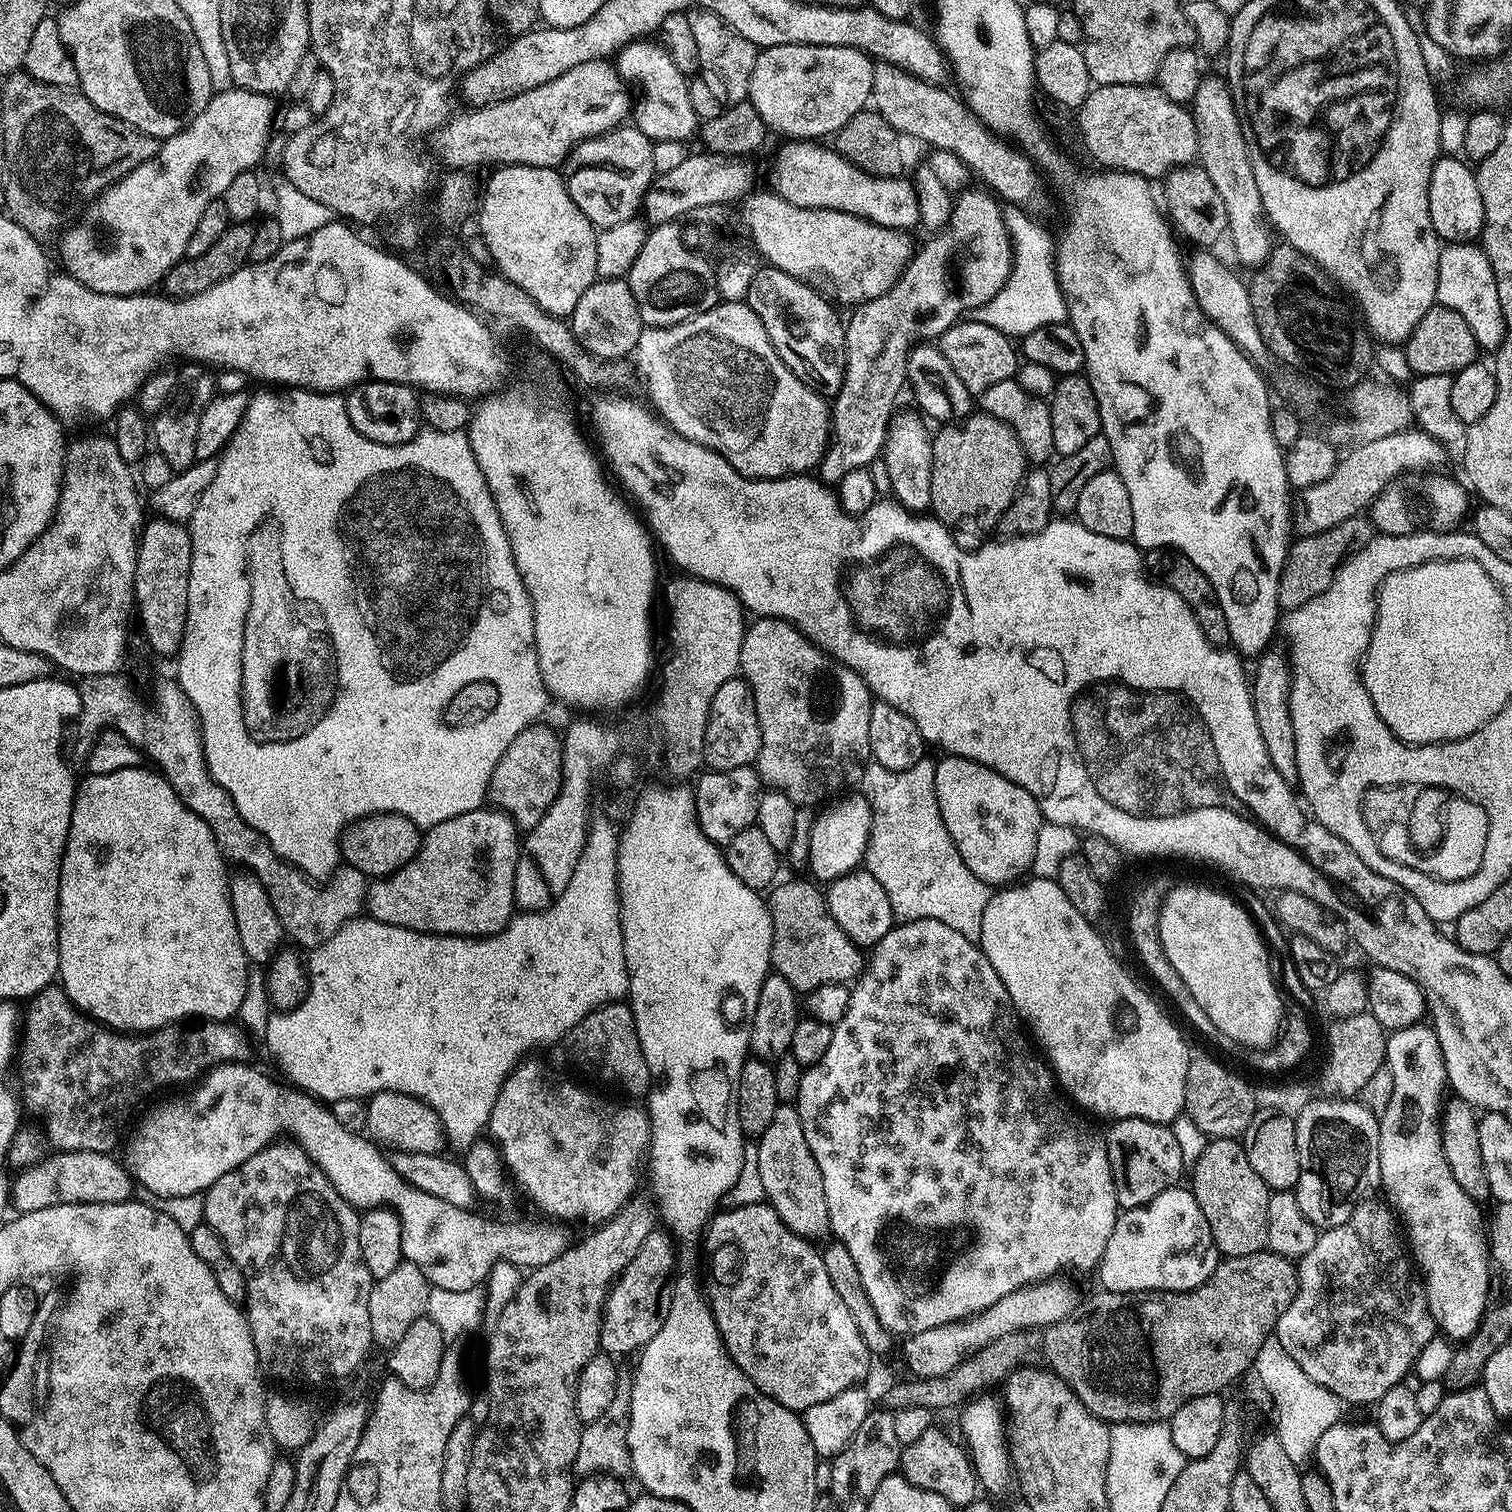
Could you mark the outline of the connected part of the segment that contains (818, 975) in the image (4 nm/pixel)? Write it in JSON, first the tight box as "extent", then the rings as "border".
{"extent":[767,880,866,994],"border":[[[808,880],[777,883],[767,897],[774,926],[772,968],[775,975],[790,982],[797,994],[813,992],[818,986],[848,984],[866,968],[866,956],[860,945],[848,937],[838,922],[834,922],[825,893],[821,889],[819,892],[815,888],[817,885]]]}

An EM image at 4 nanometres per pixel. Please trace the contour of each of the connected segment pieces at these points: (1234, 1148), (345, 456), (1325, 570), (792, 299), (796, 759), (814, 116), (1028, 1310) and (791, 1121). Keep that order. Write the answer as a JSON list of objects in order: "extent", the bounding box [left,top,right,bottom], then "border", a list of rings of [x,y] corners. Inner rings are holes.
[{"extent":[1190,1138,1270,1257],"border":[[[1236,1138],[1209,1139],[1196,1165],[1190,1170],[1190,1189],[1206,1216],[1210,1234],[1221,1257],[1245,1256],[1265,1251],[1266,1206],[1270,1190],[1258,1173],[1250,1167],[1243,1143]]]},{"extent":[175,388,550,882],"border":[[[302,388],[272,391],[276,392],[260,392],[249,399],[248,409],[238,430],[218,458],[220,465],[214,474],[214,482],[206,486],[198,502],[198,510],[194,510],[192,515],[192,561],[188,575],[190,590],[186,606],[186,630],[180,643],[180,665],[177,666],[175,675],[178,677],[180,689],[184,691],[200,719],[200,737],[204,743],[204,757],[212,781],[232,800],[245,823],[258,834],[262,834],[262,838],[272,847],[276,856],[304,873],[309,880],[324,882],[337,871],[338,841],[350,825],[363,820],[365,816],[375,816],[377,812],[402,814],[410,818],[410,822],[417,824],[421,830],[427,830],[438,822],[446,822],[446,818],[458,818],[458,814],[485,807],[494,770],[511,743],[504,740],[504,744],[500,746],[484,736],[482,742],[476,744],[472,732],[444,732],[441,717],[444,717],[444,712],[449,709],[452,701],[468,687],[468,676],[484,676],[484,670],[488,676],[492,674],[494,680],[500,680],[500,698],[504,698],[514,710],[524,710],[533,722],[540,720],[544,707],[547,706],[548,700],[550,701],[550,693],[542,682],[538,666],[532,603],[522,582],[522,574],[518,574],[518,566],[504,523],[494,506],[494,498],[490,494],[486,478],[474,458],[469,433],[422,430],[405,444],[379,444],[354,430],[354,422],[350,422],[348,405],[343,395]],[[260,528],[276,528],[276,540],[280,540],[280,572],[272,572],[272,576],[284,576],[284,582],[294,594],[294,598],[300,598],[302,602],[312,602],[322,620],[320,634],[324,640],[318,642],[326,646],[326,654],[318,656],[318,646],[314,644],[312,648],[316,648],[316,654],[312,656],[312,652],[308,652],[306,658],[310,658],[308,662],[328,664],[328,678],[314,676],[308,666],[298,666],[298,670],[302,672],[298,672],[296,692],[292,690],[290,694],[300,694],[302,702],[308,700],[308,704],[324,704],[318,708],[314,706],[312,718],[304,726],[304,730],[282,738],[258,736],[252,726],[242,724],[242,718],[248,716],[240,716],[246,714],[246,624],[254,588],[252,582],[246,580],[246,552],[250,550],[252,564],[252,536],[256,536]]]},{"extent":[1278,515,1374,610],"border":[[[1367,515],[1346,518],[1346,522],[1338,522],[1330,530],[1313,536],[1300,536],[1288,549],[1288,557],[1282,570],[1282,578],[1278,582],[1278,602],[1281,609],[1291,610],[1298,606],[1306,606],[1310,598],[1318,598],[1332,584],[1336,570],[1352,555],[1362,550],[1366,542],[1374,535],[1374,525]]]},{"extent":[746,266,846,398],"border":[[[760,266],[754,274],[754,282],[750,282],[746,303],[750,306],[750,310],[754,310],[754,314],[758,314],[758,318],[762,318],[762,326],[766,326],[766,334],[770,334],[770,342],[778,358],[786,362],[788,369],[808,388],[814,389],[825,398],[834,398],[844,381],[846,324],[842,316],[840,320],[839,314],[832,309],[833,301],[827,295],[819,296],[815,291],[819,292],[811,283],[802,281],[797,276],[791,276],[771,266]]]},{"extent":[740,616,874,806],"border":[[[761,616],[753,619],[744,629],[744,641],[740,651],[740,672],[742,678],[750,686],[754,694],[754,706],[758,710],[758,726],[760,727],[760,753],[756,755],[755,769],[760,774],[760,779],[769,789],[786,794],[790,802],[797,806],[816,806],[819,800],[827,801],[833,794],[839,793],[843,784],[859,785],[860,777],[864,775],[864,765],[871,757],[870,750],[870,710],[874,697],[866,682],[854,670],[845,664],[840,664],[832,659],[827,652],[817,648],[807,636],[803,636],[791,620],[776,620],[772,616]]]},{"extent":[747,44,875,138],"border":[[[787,44],[761,48],[751,71],[747,103],[758,110],[768,129],[781,132],[784,138],[831,137],[854,114],[869,107],[875,69],[871,56],[846,46]]]},{"extent":[904,1282,1077,1380],"border":[[[1038,1282],[1033,1286],[1020,1288],[1006,1298],[994,1302],[985,1312],[977,1312],[963,1320],[953,1320],[951,1324],[943,1324],[934,1330],[922,1330],[918,1334],[907,1337],[904,1344],[904,1364],[912,1371],[913,1377],[921,1380],[948,1376],[950,1370],[957,1368],[969,1356],[975,1356],[981,1348],[990,1342],[1002,1338],[1011,1332],[1028,1332],[1037,1328],[1043,1330],[1049,1324],[1066,1318],[1077,1306],[1077,1299],[1072,1298],[1060,1284],[1056,1282]]]},{"extent":[756,1102,829,1238],"border":[[[788,1102],[781,1103],[774,1110],[774,1118],[770,1118],[770,1126],[758,1138],[756,1144],[758,1154],[758,1174],[762,1177],[762,1186],[767,1203],[786,1222],[786,1226],[794,1234],[805,1238],[820,1236],[829,1231],[828,1211],[826,1210],[826,1190],[822,1190],[822,1170],[818,1170],[818,1162],[814,1162],[814,1154],[810,1154],[810,1146],[806,1142],[806,1134],[802,1134],[802,1118],[798,1118],[798,1110]]]}]

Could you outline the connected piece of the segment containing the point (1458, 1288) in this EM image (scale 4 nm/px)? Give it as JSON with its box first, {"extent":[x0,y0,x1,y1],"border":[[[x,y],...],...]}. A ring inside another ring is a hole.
{"extent":[1378,1022,1490,1342],"border":[[[1424,1022],[1395,1029],[1386,1039],[1384,1062],[1393,1075],[1394,1092],[1386,1112],[1378,1118],[1380,1188],[1406,1229],[1437,1329],[1455,1342],[1465,1342],[1478,1330],[1490,1307],[1490,1247],[1479,1203],[1454,1182],[1442,1150],[1439,1119],[1448,1074],[1438,1034]]]}

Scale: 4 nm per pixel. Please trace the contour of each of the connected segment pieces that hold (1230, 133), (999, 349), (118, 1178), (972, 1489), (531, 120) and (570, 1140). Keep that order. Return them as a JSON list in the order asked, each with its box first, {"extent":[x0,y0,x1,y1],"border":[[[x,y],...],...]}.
[{"extent":[1190,78,1274,269],"border":[[[1205,78],[1198,86],[1198,94],[1192,99],[1190,111],[1196,122],[1200,147],[1198,164],[1206,170],[1206,174],[1210,174],[1214,190],[1218,190],[1218,195],[1222,197],[1222,206],[1226,206],[1227,235],[1230,240],[1232,236],[1232,248],[1246,267],[1259,269],[1272,253],[1274,232],[1264,214],[1262,194],[1258,194],[1258,182],[1254,179],[1254,166],[1250,162],[1250,150],[1246,146],[1227,83],[1223,79]]]},{"extent":[938,319,1018,398],"border":[[[963,319],[951,324],[938,338],[938,346],[942,354],[946,354],[946,362],[954,366],[954,374],[962,378],[962,386],[966,386],[966,390],[976,398],[997,382],[1013,379],[1018,371],[1017,345],[1009,337],[982,322]]]},{"extent":[10,1150,133,1213],"border":[[[63,1150],[57,1151],[54,1155],[57,1156],[49,1155],[42,1162],[21,1171],[17,1175],[20,1177],[11,1181],[10,1200],[17,1213],[46,1210],[50,1206],[59,1204],[124,1204],[133,1199],[133,1178],[117,1157],[115,1160],[115,1155],[106,1152],[66,1152]]]},{"extent":[898,1426,978,1510],"border":[[[933,1426],[916,1441],[901,1447],[898,1472],[914,1486],[946,1498],[946,1502],[953,1509],[963,1510],[967,1504],[978,1499],[978,1481],[972,1468],[971,1456],[968,1455],[965,1445],[959,1439],[956,1440],[951,1440],[940,1426]]]},{"extent":[434,59,630,170],"border":[[[607,59],[591,60],[590,62],[582,62],[578,66],[574,66],[570,70],[566,70],[566,74],[562,74],[558,78],[554,78],[550,82],[546,82],[537,88],[531,88],[525,92],[520,92],[517,96],[511,96],[505,100],[499,100],[493,104],[481,104],[473,107],[472,112],[464,112],[461,116],[455,115],[439,132],[435,133],[434,141],[436,140],[436,148],[439,154],[448,162],[449,169],[464,170],[468,168],[484,168],[487,164],[491,166],[507,166],[509,164],[525,164],[526,166],[538,166],[539,168],[554,168],[559,169],[564,161],[568,159],[568,154],[571,152],[575,144],[580,144],[584,140],[588,140],[591,136],[600,136],[603,132],[609,132],[611,128],[619,128],[625,123],[624,120],[630,116],[630,100],[623,92],[622,81],[620,77],[614,74],[613,65]]]},{"extent":[487,1059,652,1222],"border":[[[521,1059],[520,1063],[512,1069],[510,1075],[504,1080],[502,1090],[498,1090],[498,1098],[490,1110],[488,1119],[487,1135],[492,1135],[496,1148],[500,1151],[500,1157],[504,1160],[507,1175],[513,1181],[520,1183],[520,1188],[545,1212],[548,1216],[557,1216],[560,1220],[596,1220],[592,1222],[603,1222],[616,1213],[624,1203],[637,1191],[636,1183],[640,1180],[640,1167],[645,1167],[648,1156],[648,1145],[652,1138],[652,1123],[648,1121],[647,1111],[640,1108],[639,1103],[624,1100],[607,1100],[604,1096],[599,1096],[596,1092],[591,1092],[588,1088],[583,1088],[580,1084],[575,1084],[572,1080],[563,1080],[552,1068],[547,1068],[540,1060]]]}]

